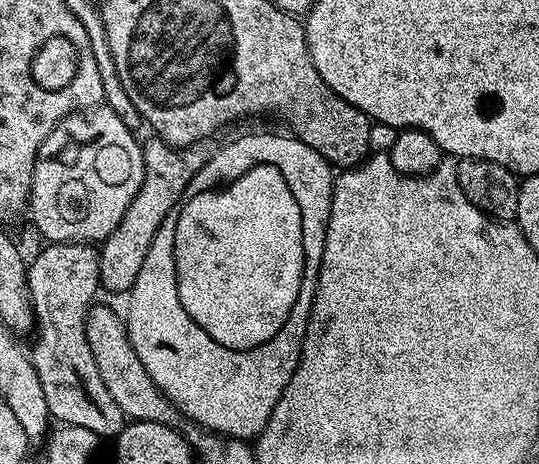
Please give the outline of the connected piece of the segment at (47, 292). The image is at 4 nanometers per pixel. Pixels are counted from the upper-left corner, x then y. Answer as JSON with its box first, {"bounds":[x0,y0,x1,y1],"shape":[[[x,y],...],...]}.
{"bounds":[27,242,125,436],"shape":[[[54,242],[45,244],[37,254],[37,259],[30,261],[27,266],[27,285],[29,302],[33,305],[35,319],[35,335],[31,357],[35,364],[35,372],[39,372],[39,381],[43,384],[43,392],[47,396],[49,414],[54,421],[64,425],[85,427],[98,436],[116,436],[121,433],[125,417],[118,404],[111,397],[111,392],[104,387],[95,365],[95,355],[91,352],[91,344],[87,344],[87,328],[85,317],[89,314],[90,306],[94,305],[96,294],[99,294],[101,277],[97,263],[98,251],[90,243]]]}

